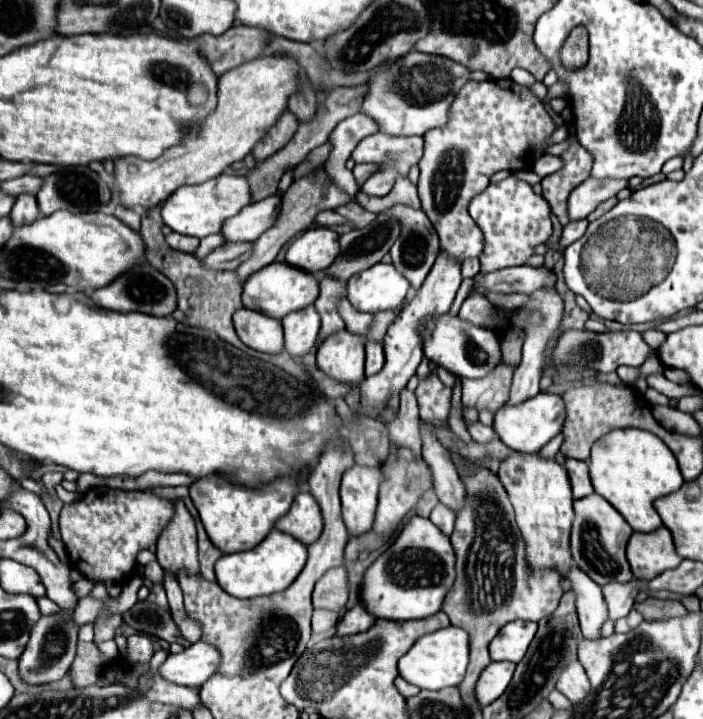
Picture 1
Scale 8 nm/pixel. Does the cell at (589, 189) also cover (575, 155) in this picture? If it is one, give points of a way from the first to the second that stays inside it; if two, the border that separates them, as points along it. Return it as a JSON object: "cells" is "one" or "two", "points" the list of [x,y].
{"cells":"two","points":[[571,221],[568,216],[570,194],[572,190],[576,189],[576,186],[579,186],[584,180],[591,177]]}

